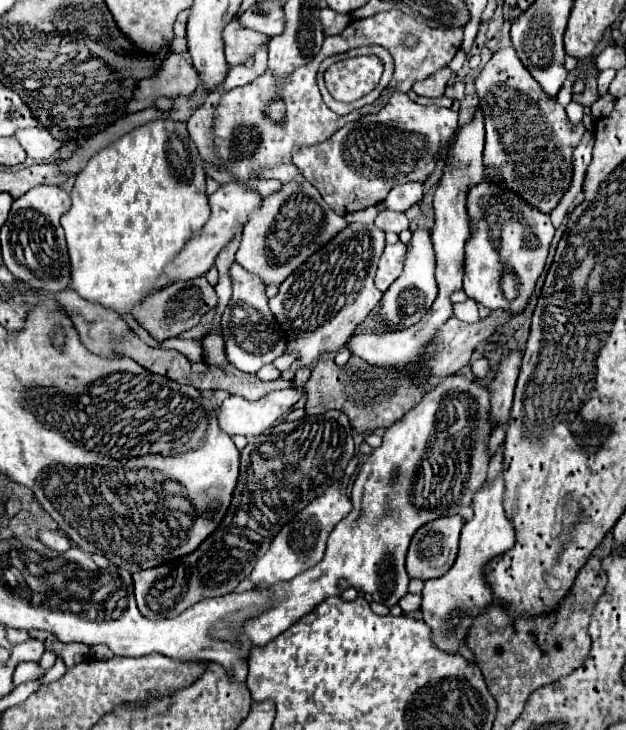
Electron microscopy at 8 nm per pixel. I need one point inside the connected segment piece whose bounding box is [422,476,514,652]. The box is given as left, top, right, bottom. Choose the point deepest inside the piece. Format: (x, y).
(450, 601)

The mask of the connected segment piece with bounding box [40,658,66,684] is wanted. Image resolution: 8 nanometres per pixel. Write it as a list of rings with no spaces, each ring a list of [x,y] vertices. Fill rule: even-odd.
[[[57,658],[56,664],[46,672],[46,676],[44,678],[40,678],[40,682],[44,682],[44,684],[48,684],[48,682],[54,682],[58,676],[62,676],[66,672],[66,666],[64,666],[64,662],[62,662],[62,658]]]

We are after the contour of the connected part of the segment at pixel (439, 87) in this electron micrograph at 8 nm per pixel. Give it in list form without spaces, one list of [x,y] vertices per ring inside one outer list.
[[[442,68],[442,70],[438,70],[438,72],[434,72],[432,76],[416,82],[416,84],[412,86],[412,90],[414,90],[418,96],[438,98],[438,96],[444,94],[446,84],[448,84],[448,80],[450,80],[450,74],[452,74],[450,68]]]

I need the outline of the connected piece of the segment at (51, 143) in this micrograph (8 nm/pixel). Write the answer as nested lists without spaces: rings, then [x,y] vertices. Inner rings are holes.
[[[46,128],[18,130],[16,138],[22,144],[22,148],[26,150],[26,154],[30,158],[34,158],[34,160],[48,160],[62,146],[62,142],[60,140],[54,140],[54,136],[50,136]]]

